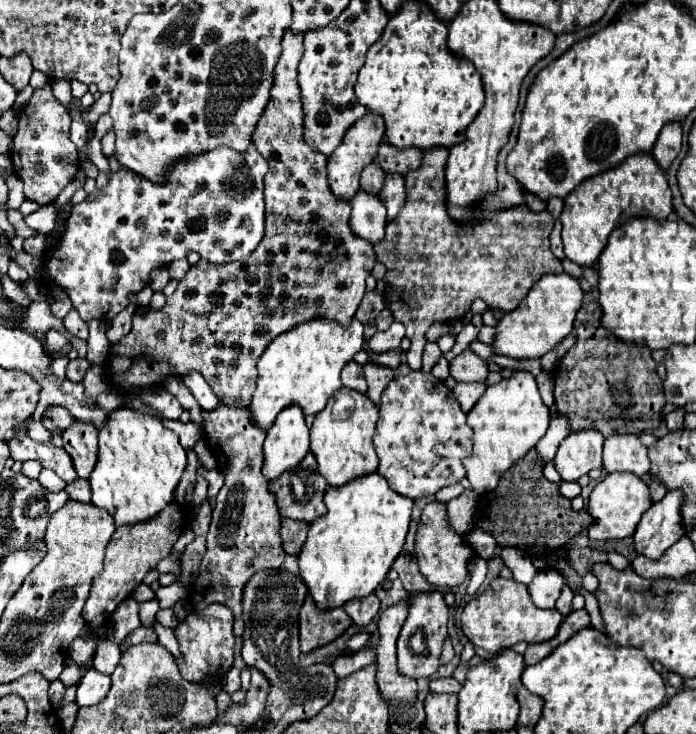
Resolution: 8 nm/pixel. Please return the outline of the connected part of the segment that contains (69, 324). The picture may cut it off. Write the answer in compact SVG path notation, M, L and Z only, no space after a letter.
M71 309L71 311L65 315L63 323L65 323L65 327L67 327L69 333L73 333L73 335L77 335L77 337L81 337L81 339L87 339L87 335L89 335L87 323L79 317L77 309Z

